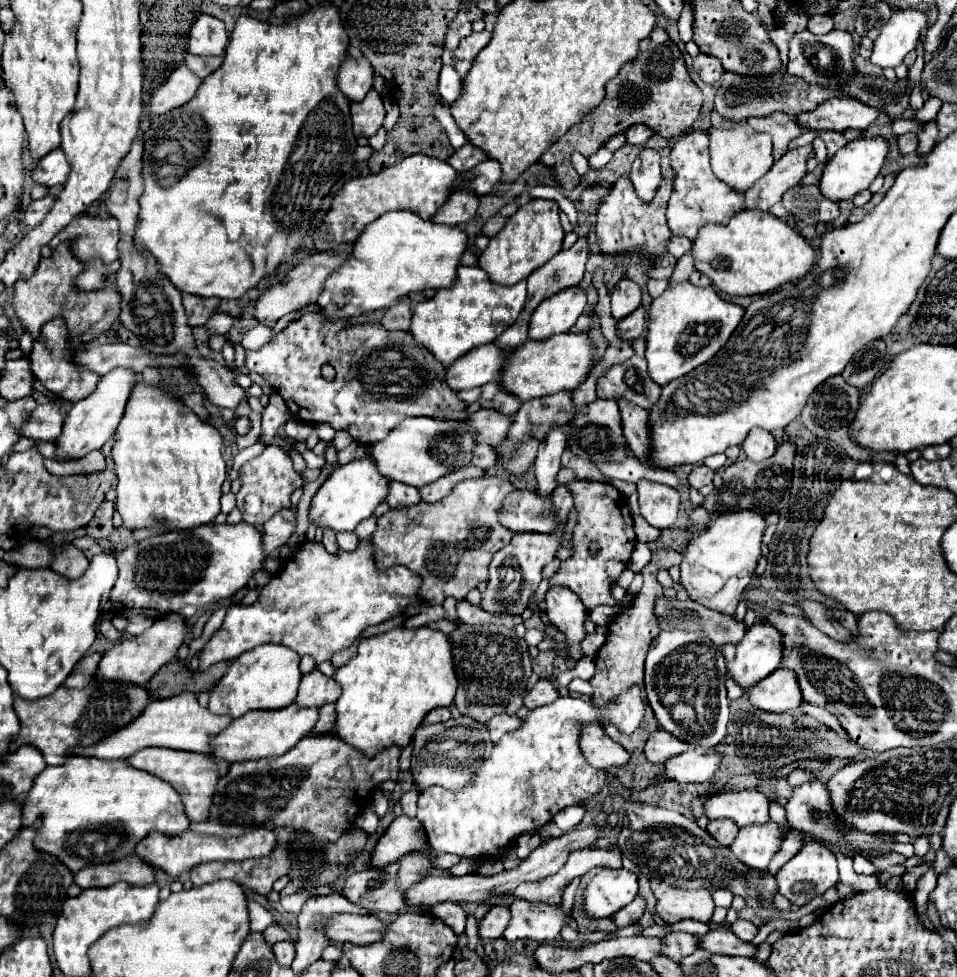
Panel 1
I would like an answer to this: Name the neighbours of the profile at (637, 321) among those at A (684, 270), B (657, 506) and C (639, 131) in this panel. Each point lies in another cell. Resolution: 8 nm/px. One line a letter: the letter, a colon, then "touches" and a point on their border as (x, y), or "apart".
A: apart
B: apart
C: apart

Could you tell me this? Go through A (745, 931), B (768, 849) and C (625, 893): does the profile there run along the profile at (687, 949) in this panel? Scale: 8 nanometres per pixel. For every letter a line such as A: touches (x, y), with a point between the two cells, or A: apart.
A: apart
B: apart
C: apart

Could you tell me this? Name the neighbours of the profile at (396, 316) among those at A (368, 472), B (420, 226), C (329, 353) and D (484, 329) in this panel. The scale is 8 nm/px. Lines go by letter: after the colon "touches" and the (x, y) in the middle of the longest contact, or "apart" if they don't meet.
A: apart
B: touches (395, 303)
C: touches (392, 330)
D: touches (411, 317)

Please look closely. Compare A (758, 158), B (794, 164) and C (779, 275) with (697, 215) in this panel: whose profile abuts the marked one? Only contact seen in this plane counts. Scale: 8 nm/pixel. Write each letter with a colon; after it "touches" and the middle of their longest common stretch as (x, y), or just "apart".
A: touches (713, 171)
B: touches (743, 202)
C: touches (717, 223)

